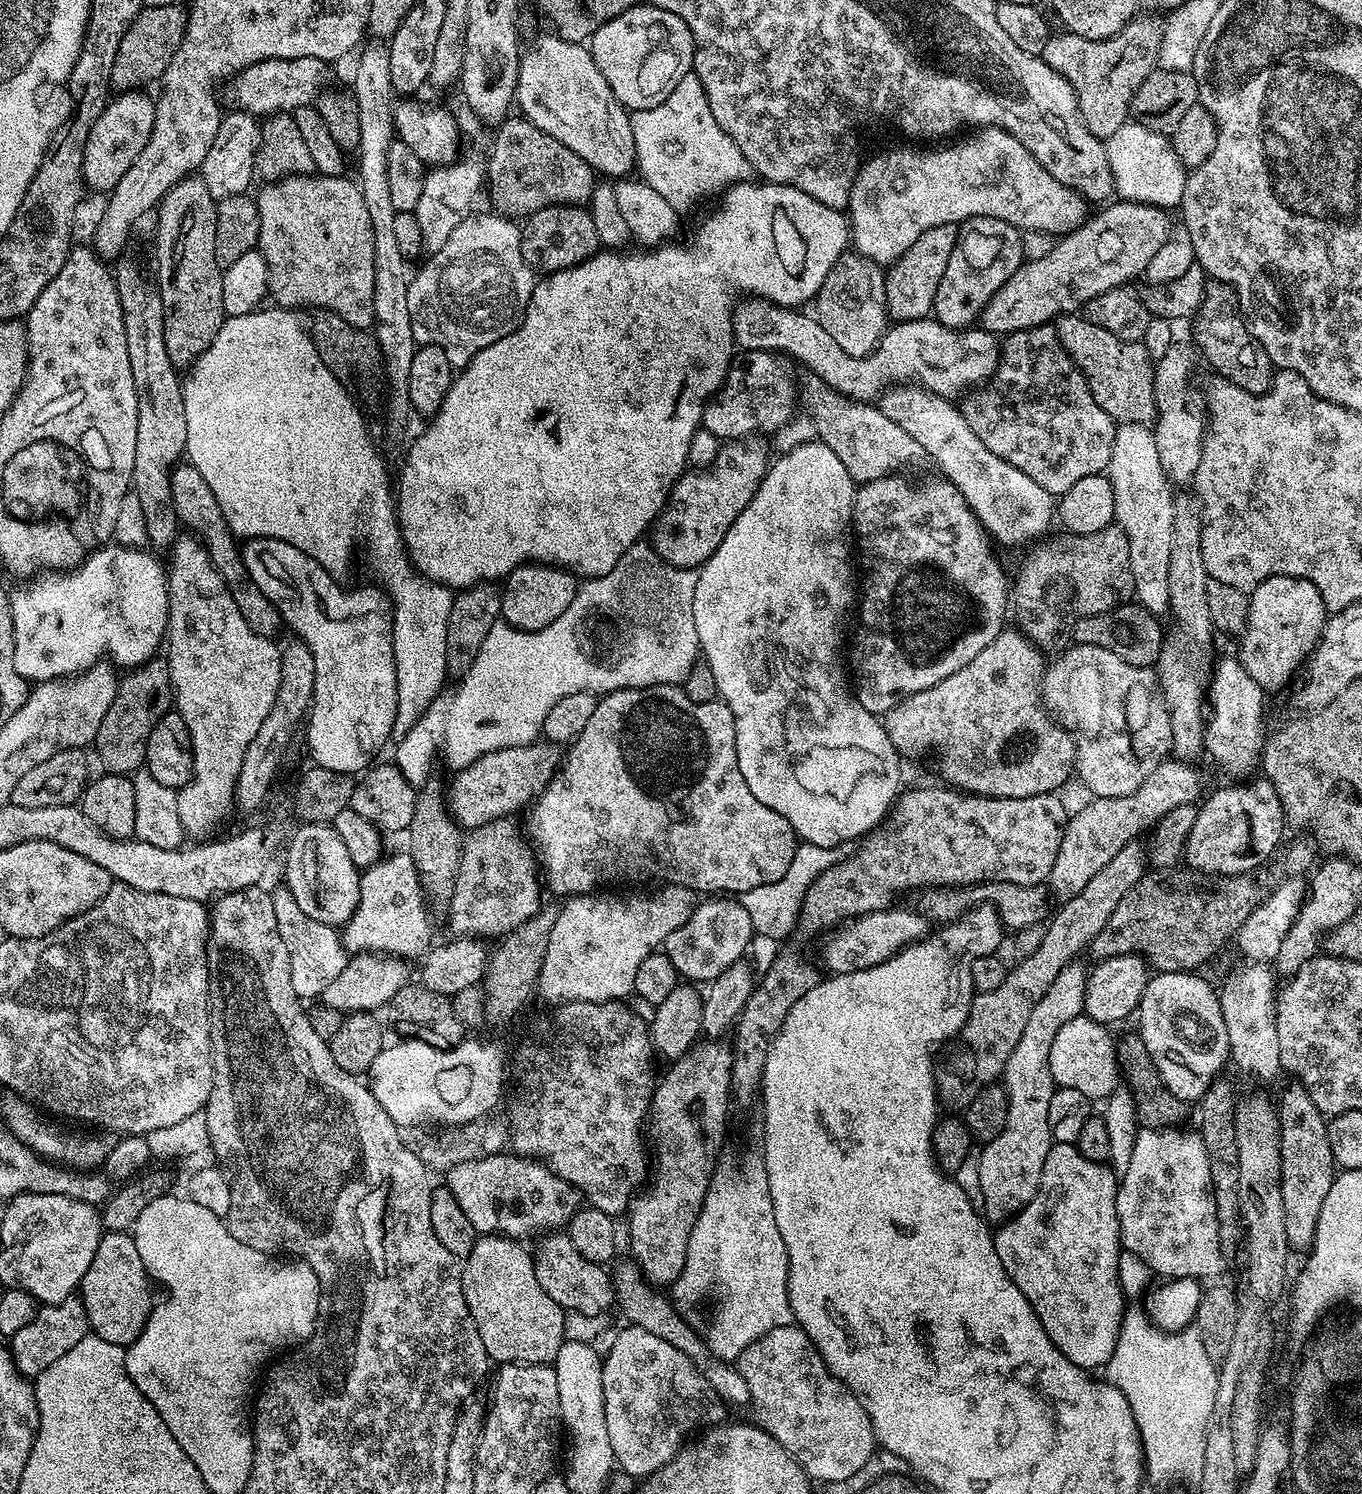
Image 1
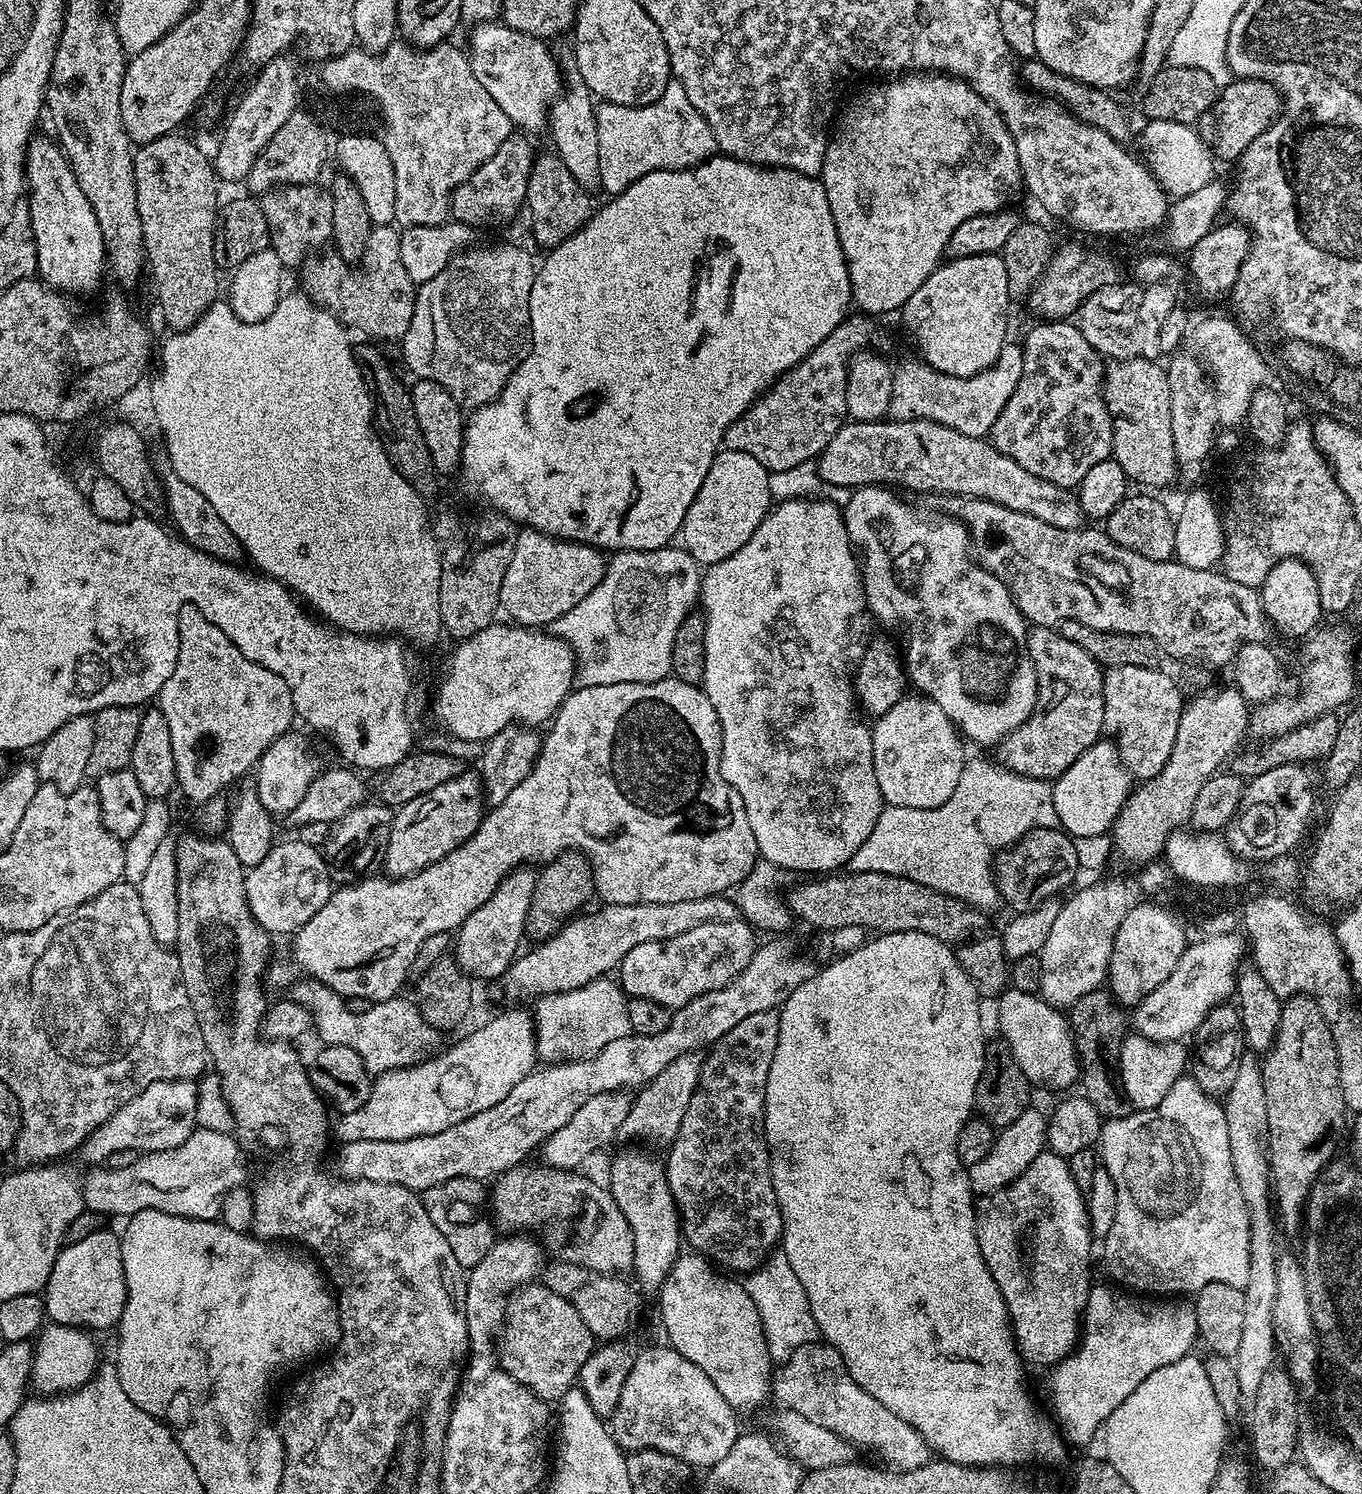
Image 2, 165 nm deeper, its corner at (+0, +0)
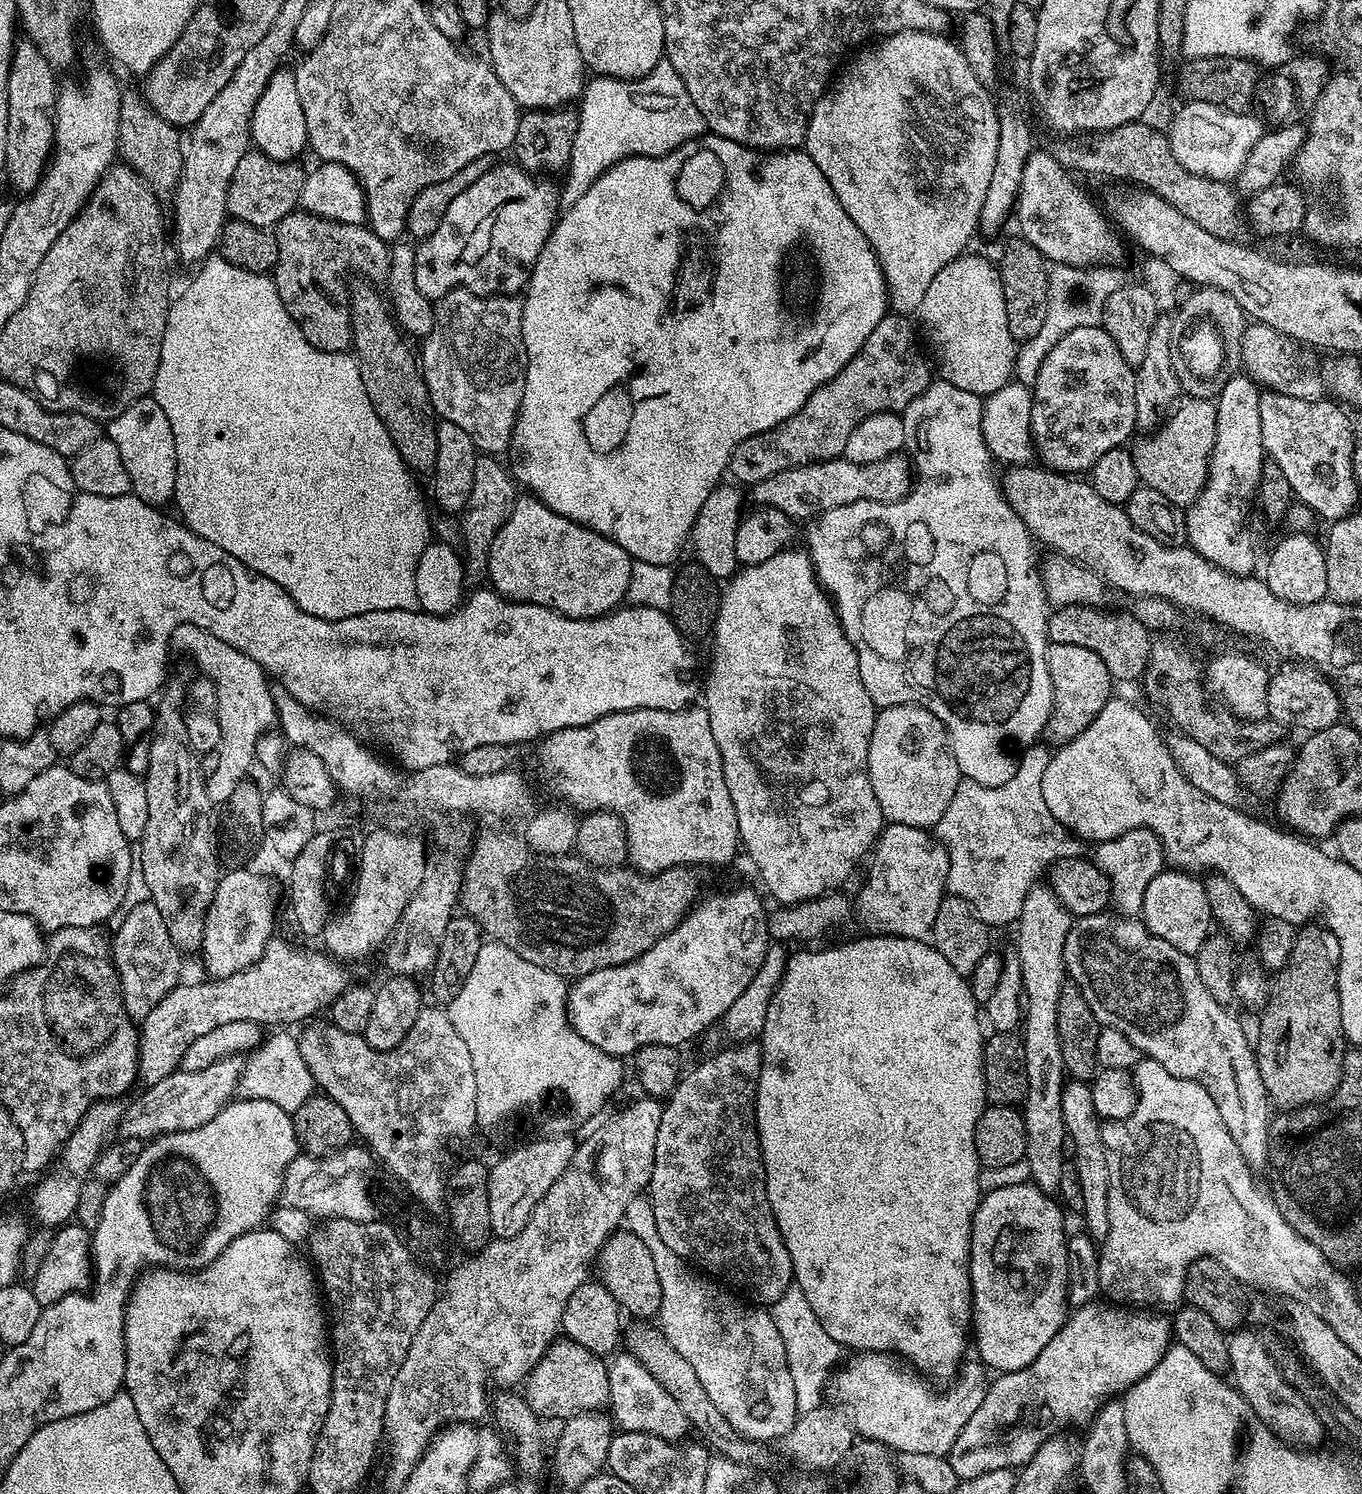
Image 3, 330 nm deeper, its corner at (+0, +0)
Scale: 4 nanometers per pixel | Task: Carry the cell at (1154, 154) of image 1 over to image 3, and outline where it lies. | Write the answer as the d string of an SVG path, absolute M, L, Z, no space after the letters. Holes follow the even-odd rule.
M1197 100L1187 101L1182 106L1175 114L1170 130L1167 129L1166 132L1171 152L1179 164L1202 177L1225 182L1235 179L1250 150L1263 136L1264 126L1261 119L1250 116L1248 112L1226 111L1217 104Z

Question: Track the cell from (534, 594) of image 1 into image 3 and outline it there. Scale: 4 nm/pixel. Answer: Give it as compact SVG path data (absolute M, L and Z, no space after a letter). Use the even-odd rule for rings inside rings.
M520 494L490 546L486 576L507 600L546 606L570 618L595 618L625 603L633 563L618 542L550 510L534 494Z

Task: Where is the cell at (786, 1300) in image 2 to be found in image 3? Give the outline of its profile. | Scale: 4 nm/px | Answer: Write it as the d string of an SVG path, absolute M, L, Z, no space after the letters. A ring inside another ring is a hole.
M798 1287L788 1288L782 1298L771 1304L770 1311L774 1326L778 1326L778 1334L782 1334L786 1346L786 1362L790 1366L790 1378L794 1378L797 1413L803 1414L821 1407L824 1387L827 1384L829 1387L830 1377L841 1363L842 1345L834 1342L834 1338L830 1338L826 1330L822 1330L822 1322L818 1322L814 1310L810 1310L810 1302L806 1302L806 1294L802 1294Z

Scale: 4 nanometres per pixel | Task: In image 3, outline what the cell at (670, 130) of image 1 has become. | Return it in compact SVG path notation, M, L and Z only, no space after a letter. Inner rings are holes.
M667 62L654 66L650 74L637 80L593 75L584 85L584 95L578 101L578 115L580 121L574 134L572 160L566 169L568 181L564 188L562 184L562 200L565 205L578 202L578 198L590 190L592 183L620 160L628 156L664 156L706 132L702 114L698 106L694 106L682 78L678 78L678 70L674 70L674 66Z

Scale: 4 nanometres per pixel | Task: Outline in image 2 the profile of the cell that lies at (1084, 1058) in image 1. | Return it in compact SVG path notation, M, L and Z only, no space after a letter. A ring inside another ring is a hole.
M1009 986L1000 993L996 1004L996 1024L1022 1074L1032 1086L1068 1088L1080 1079L1080 1059L1072 1041L1068 1017L1061 1009L1041 1000L1035 991L1023 992Z

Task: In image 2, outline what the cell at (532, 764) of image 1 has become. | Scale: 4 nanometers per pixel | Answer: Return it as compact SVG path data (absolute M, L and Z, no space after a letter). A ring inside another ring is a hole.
M465 770L460 776L444 782L429 793L397 807L382 844L383 871L392 878L409 876L446 858L450 850L466 842L476 832L484 817L483 798L483 780L479 773Z

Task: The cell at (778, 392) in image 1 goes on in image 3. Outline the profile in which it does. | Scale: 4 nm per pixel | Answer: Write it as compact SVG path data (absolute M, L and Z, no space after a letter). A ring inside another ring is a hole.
M904 314L884 316L870 338L866 338L858 355L837 376L830 378L830 382L818 386L818 390L806 398L806 406L802 406L798 414L742 441L728 463L732 480L751 486L782 470L797 468L799 464L843 457L846 442L858 422L873 412L903 413L906 405L925 392L930 383L928 364L916 345L917 329L914 324L912 329L908 320L911 319Z

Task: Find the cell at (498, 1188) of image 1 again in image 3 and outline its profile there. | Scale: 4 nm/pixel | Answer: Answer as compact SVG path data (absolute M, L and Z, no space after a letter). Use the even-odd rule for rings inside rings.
M617 1230L609 1236L598 1257L598 1268L600 1264L599 1283L614 1294L616 1301L620 1303L621 1309L628 1312L632 1318L639 1318L648 1322L659 1317L662 1306L662 1282L658 1282L658 1269L654 1267L654 1258L650 1250L634 1233L627 1230Z

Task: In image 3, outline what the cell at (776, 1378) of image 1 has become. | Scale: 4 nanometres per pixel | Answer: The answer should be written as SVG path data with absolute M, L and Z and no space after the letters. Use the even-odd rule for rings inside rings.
M856 1352L849 1356L848 1365L846 1360L834 1376L836 1396L852 1407L852 1427L863 1439L882 1442L897 1453L947 1456L962 1434L962 1426L974 1418L974 1410L982 1406L982 1398L988 1393L990 1376L980 1364L965 1363L951 1381L952 1389L939 1396L927 1379L901 1366L891 1355Z

